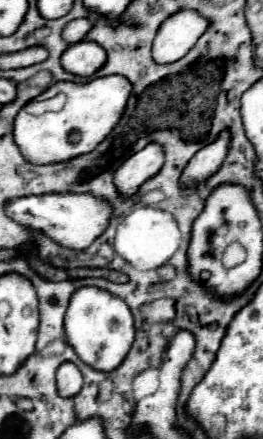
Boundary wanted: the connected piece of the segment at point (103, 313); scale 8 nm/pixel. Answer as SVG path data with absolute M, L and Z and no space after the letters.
M96 287L78 289L72 295L64 317L64 329L66 329L66 341L68 345L74 347L76 355L86 365L102 373L114 371L126 359L136 333L130 307L120 297L114 297Z

